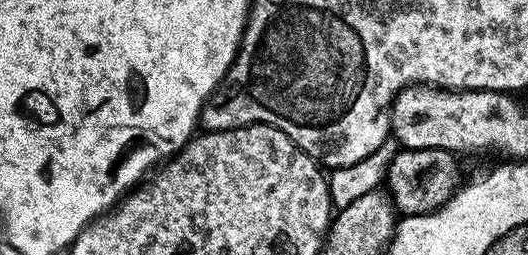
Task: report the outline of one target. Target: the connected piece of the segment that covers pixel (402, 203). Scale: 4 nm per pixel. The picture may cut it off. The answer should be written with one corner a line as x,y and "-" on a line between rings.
407,149
394,152
387,172
387,192
393,199
398,214
418,217
424,213
436,213
457,194
462,184
458,158
448,149

